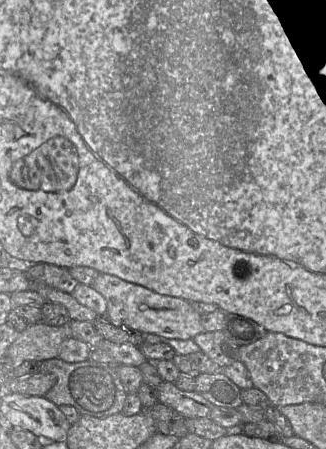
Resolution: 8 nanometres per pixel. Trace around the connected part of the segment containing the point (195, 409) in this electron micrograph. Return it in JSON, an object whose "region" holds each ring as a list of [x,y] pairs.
{"region":[[[162,382],[157,391],[159,403],[173,408],[185,418],[209,417],[215,406],[198,392],[182,391],[174,383]]]}

